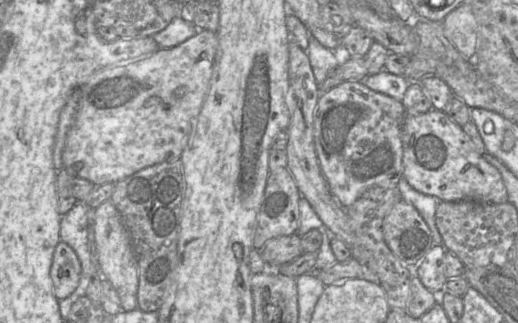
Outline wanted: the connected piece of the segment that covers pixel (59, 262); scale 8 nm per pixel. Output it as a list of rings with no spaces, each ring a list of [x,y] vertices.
[[[64,241],[55,247],[50,278],[53,283],[54,296],[58,299],[67,298],[77,288],[82,267],[76,252]]]

